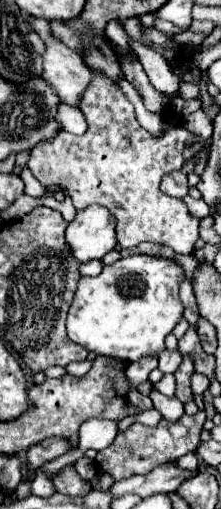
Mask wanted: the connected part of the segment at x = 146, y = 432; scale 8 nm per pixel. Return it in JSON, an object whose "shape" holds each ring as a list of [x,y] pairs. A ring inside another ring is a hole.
{"shape":[[[199,411],[197,415],[183,415],[177,421],[161,419],[159,425],[155,427],[133,423],[127,431],[119,431],[115,441],[107,449],[97,453],[95,465],[103,469],[105,473],[113,475],[115,481],[127,479],[131,475],[145,475],[157,465],[163,465],[167,461],[177,461],[181,455],[195,451],[195,447],[201,441],[199,435],[201,435],[203,423],[205,423],[205,411]]]}

